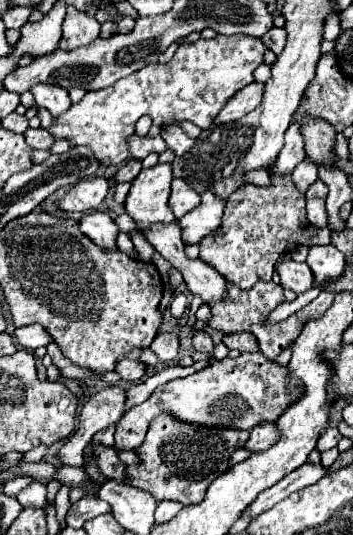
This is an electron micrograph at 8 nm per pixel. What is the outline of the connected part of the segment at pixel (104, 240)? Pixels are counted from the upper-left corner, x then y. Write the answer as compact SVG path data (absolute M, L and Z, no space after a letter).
M93 212L85 214L79 220L79 230L91 238L95 244L99 244L105 250L115 250L115 236L117 236L117 226L113 218L105 212Z

